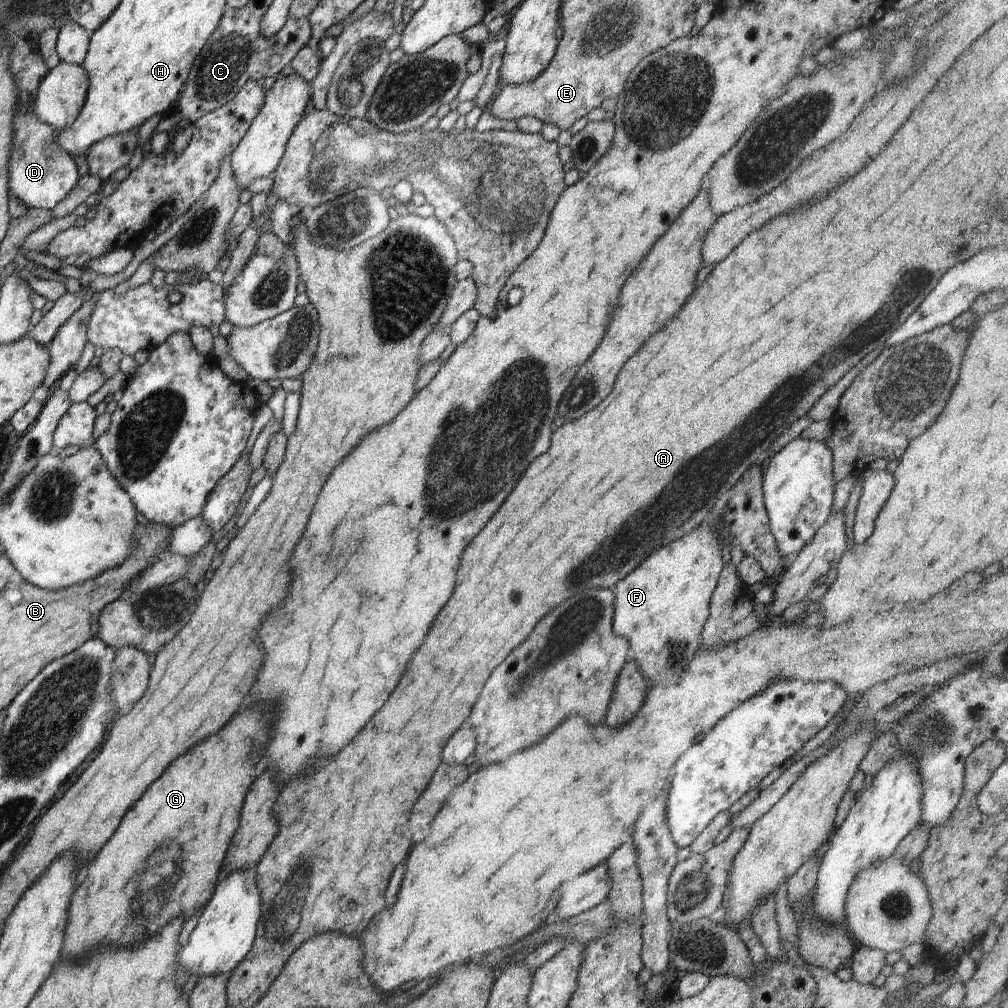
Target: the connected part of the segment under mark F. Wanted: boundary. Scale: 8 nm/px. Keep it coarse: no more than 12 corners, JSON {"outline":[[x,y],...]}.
{"outline":[[711,528],[616,586],[613,630],[649,688],[701,648],[725,568]]}

